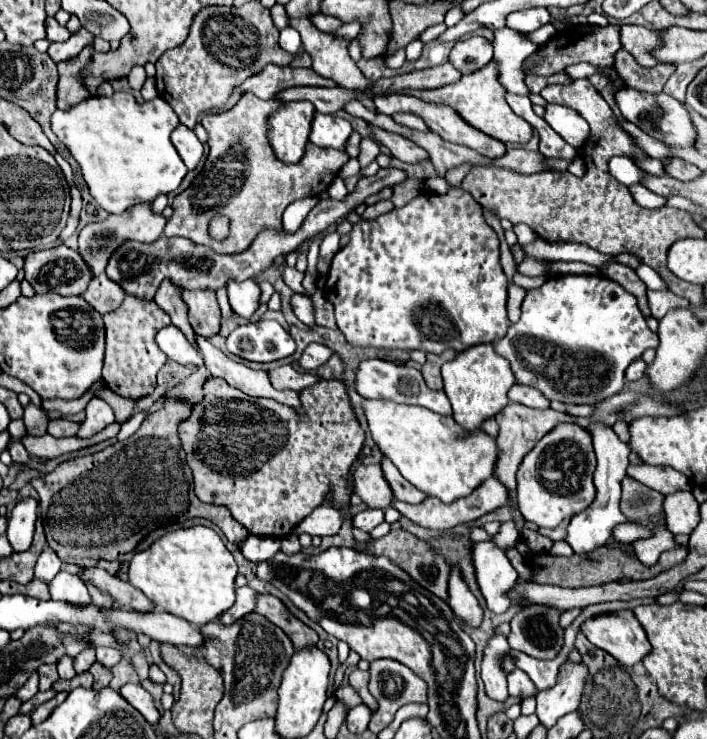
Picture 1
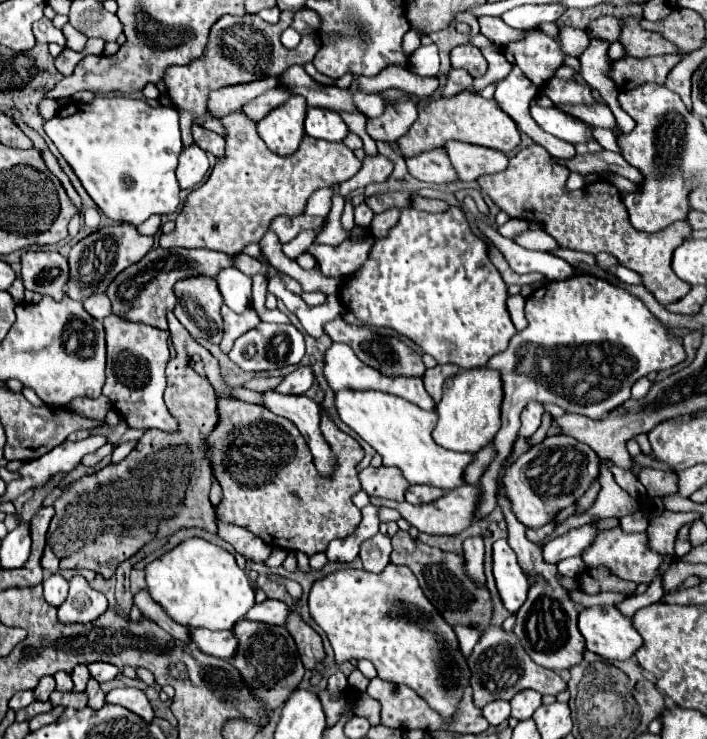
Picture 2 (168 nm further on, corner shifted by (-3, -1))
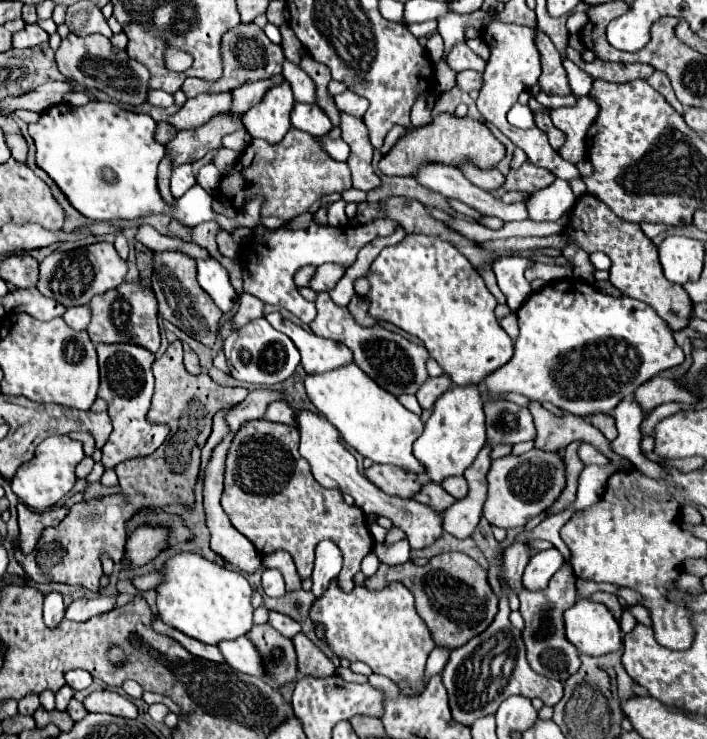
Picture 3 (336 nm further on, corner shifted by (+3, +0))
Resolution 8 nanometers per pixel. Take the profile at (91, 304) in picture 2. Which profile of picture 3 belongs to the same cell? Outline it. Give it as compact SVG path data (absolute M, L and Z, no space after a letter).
M78 305L78 307L68 307L66 313L64 313L64 321L74 327L76 331L80 329L86 329L88 323L90 323L90 317L92 317L92 311L88 305Z

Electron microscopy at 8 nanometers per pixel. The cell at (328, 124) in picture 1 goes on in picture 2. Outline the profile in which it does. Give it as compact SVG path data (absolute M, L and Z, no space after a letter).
M312 106L306 112L304 130L312 138L320 138L328 142L342 142L344 136L348 134L346 124L336 112L330 112L326 108L312 108Z

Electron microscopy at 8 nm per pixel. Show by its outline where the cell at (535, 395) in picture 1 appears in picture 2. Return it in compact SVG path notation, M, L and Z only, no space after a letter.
M530 402L524 410L522 410L522 416L520 416L520 430L518 430L518 436L522 438L530 438L538 426L540 426L540 420L542 420L542 414L544 414L544 408L542 404L538 402Z

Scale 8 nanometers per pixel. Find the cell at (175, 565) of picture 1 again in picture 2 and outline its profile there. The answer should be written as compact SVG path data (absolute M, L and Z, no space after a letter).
M188 538L162 558L150 562L146 566L146 584L150 596L164 612L188 628L232 630L256 604L248 576L238 568L234 556L202 538Z

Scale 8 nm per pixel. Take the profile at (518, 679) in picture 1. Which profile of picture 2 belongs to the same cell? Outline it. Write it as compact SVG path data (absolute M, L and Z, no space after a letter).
M524 690L524 692L520 692L518 696L514 696L514 698L510 700L512 718L516 718L518 722L528 720L528 718L534 714L534 710L542 704L540 700L542 700L542 696L540 696L538 692L534 692L534 690Z

